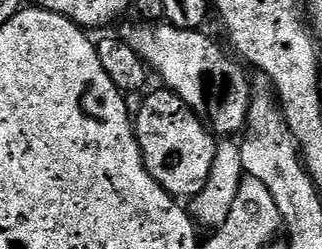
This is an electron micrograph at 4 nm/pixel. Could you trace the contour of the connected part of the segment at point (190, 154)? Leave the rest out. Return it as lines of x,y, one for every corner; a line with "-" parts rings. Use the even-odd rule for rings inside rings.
164,87
158,89
158,93
151,94
142,103
138,113
136,110
137,142
151,176
173,197
192,199
207,183
218,142
206,122
185,105
177,93

